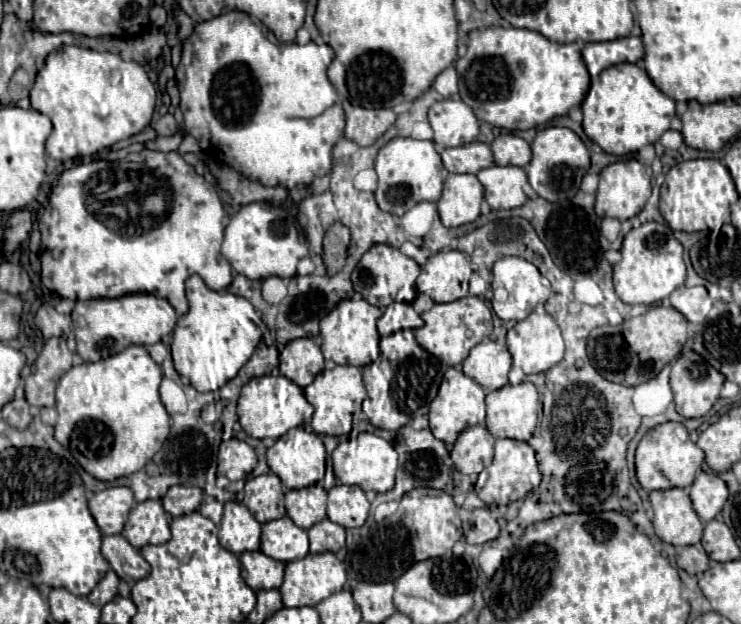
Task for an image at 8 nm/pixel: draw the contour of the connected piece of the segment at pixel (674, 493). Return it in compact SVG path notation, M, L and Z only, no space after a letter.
M654 490L650 492L650 504L654 508L654 532L662 542L672 546L690 546L700 542L704 526L694 512L686 490Z

